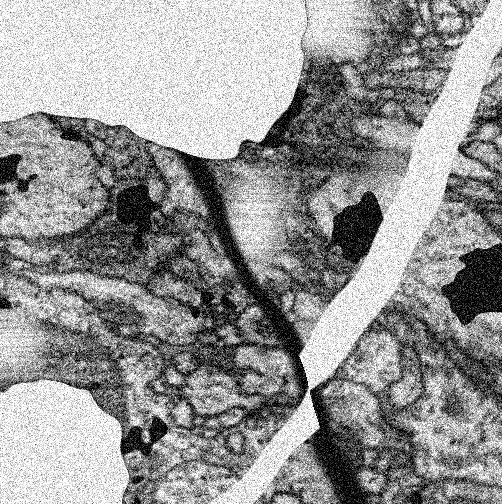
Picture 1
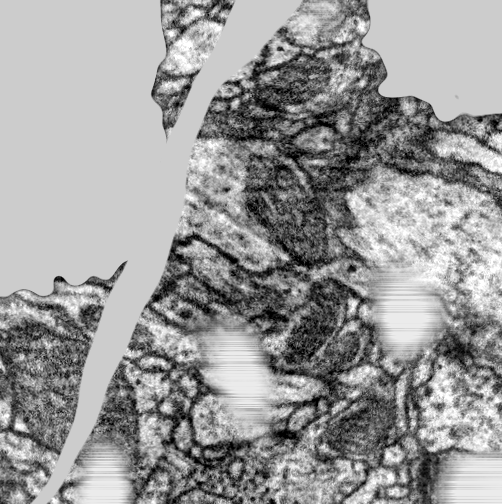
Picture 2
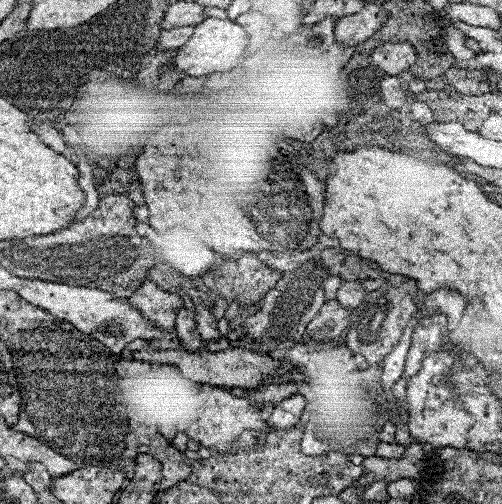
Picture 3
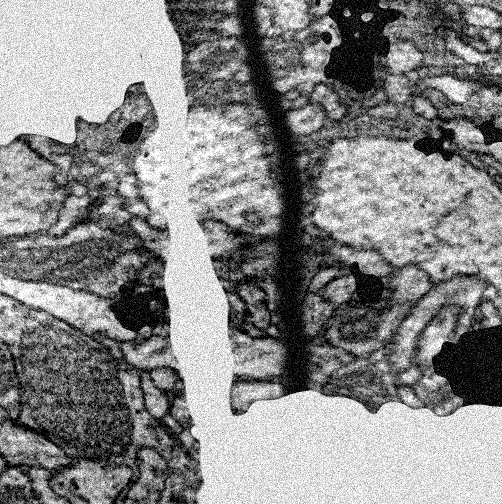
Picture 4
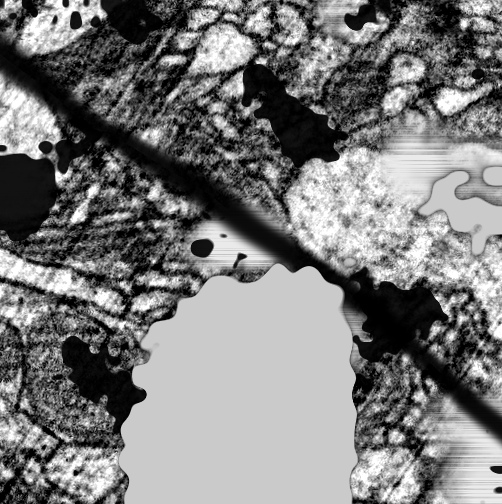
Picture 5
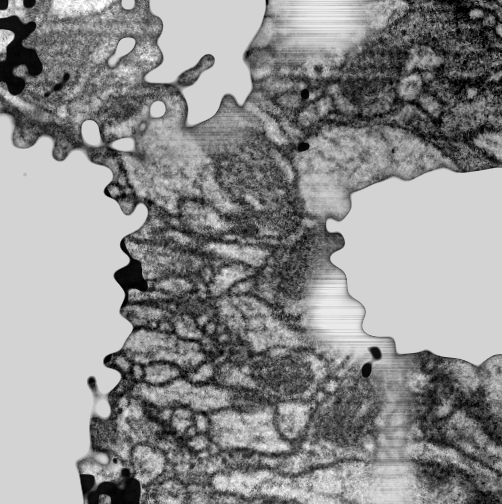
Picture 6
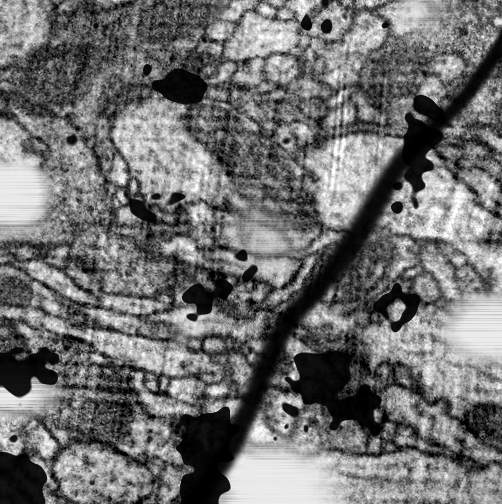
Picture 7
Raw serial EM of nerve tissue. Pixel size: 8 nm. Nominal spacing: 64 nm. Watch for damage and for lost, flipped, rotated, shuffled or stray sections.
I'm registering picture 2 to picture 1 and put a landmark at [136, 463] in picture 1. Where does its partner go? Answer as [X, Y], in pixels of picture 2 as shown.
[146, 487]

